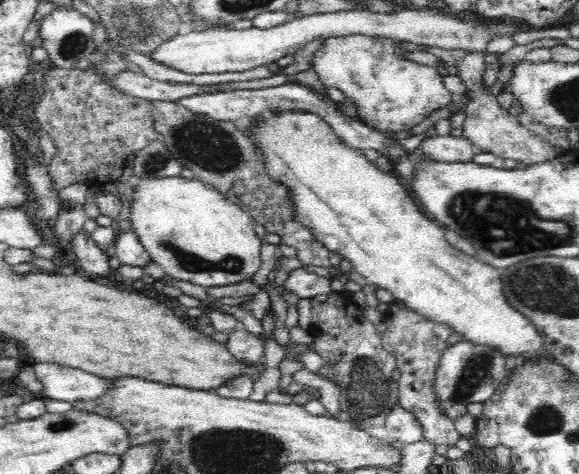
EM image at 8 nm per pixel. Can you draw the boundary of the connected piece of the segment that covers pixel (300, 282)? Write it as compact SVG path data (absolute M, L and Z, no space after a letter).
M298 269L290 273L290 277L284 281L282 291L288 295L294 295L298 299L316 298L317 295L329 295L332 293L332 277L320 277L314 272Z

